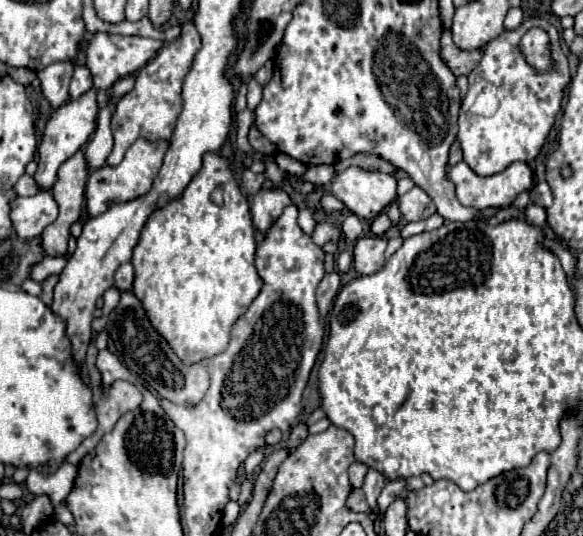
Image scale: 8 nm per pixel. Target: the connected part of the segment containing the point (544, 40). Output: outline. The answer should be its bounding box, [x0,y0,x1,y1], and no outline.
[520,29,552,73]

